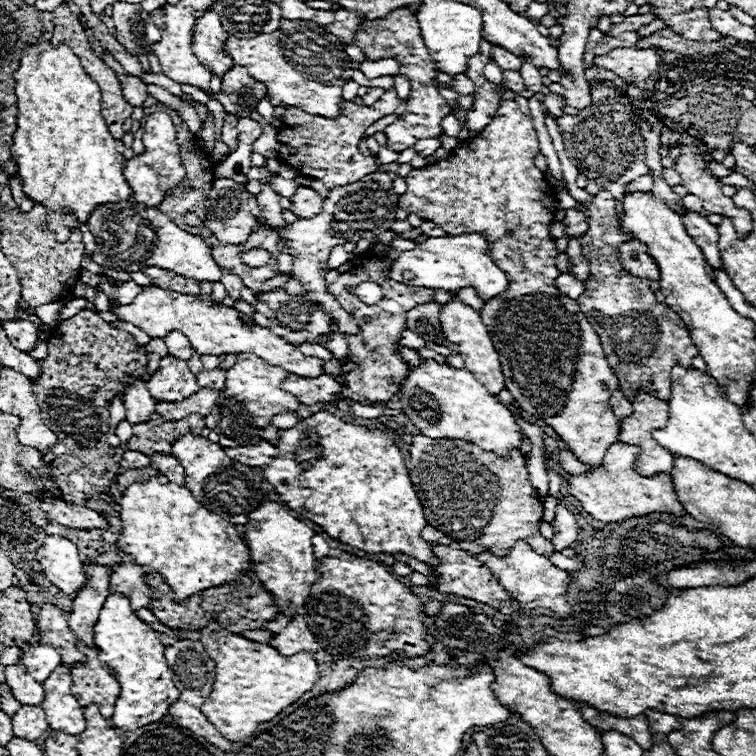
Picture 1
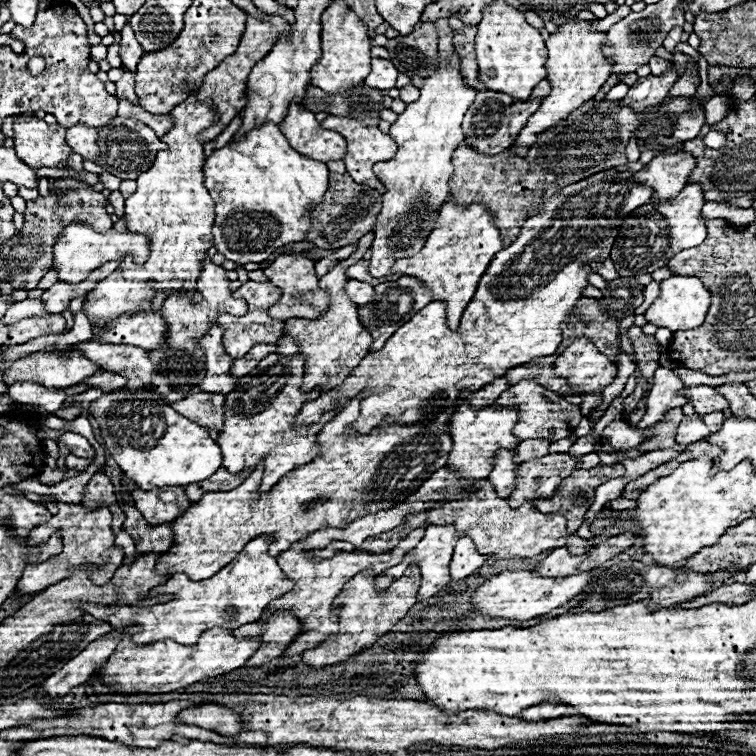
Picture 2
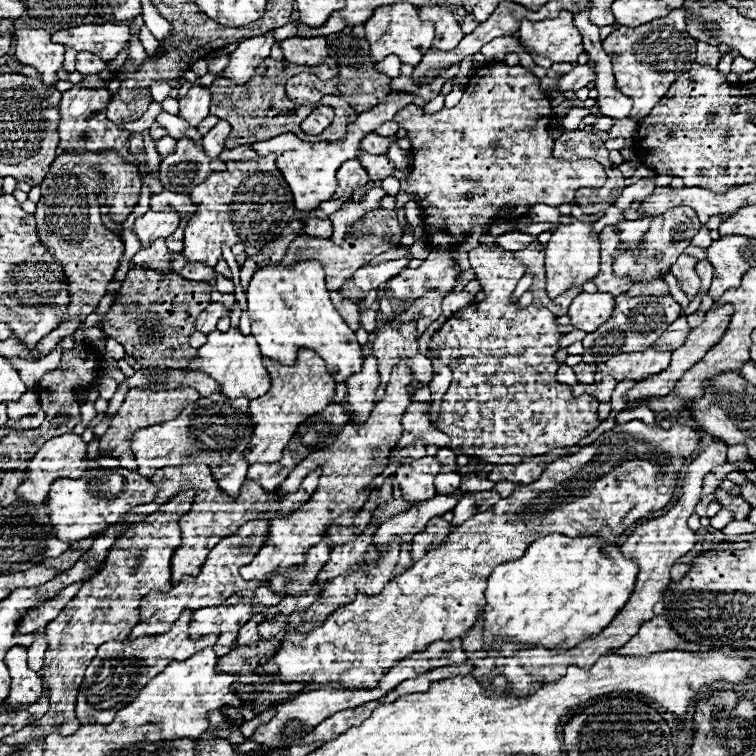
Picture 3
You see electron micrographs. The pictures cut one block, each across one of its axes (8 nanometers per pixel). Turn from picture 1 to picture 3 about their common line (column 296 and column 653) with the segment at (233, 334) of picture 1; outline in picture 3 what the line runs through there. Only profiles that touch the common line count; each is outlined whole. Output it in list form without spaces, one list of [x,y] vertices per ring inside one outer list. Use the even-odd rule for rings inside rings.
[[[648,348],[646,352],[630,352],[612,356],[608,362],[598,364],[596,382],[600,382],[604,376],[612,376],[618,382],[620,380],[646,380],[648,376],[660,374],[670,364],[670,352],[658,352],[654,348]]]

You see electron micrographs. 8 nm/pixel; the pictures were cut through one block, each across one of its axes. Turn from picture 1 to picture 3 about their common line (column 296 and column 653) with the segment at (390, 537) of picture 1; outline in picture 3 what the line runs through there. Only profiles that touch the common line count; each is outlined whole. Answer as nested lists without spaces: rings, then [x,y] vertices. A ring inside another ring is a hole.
[[[642,420],[616,424],[578,454],[548,464],[540,480],[532,484],[516,484],[516,490],[510,498],[502,498],[490,510],[480,512],[464,524],[456,526],[444,544],[412,564],[394,582],[388,582],[378,596],[358,594],[354,602],[330,614],[320,628],[314,628],[308,634],[288,632],[264,674],[272,674],[280,682],[304,682],[306,686],[302,692],[328,686],[350,690],[376,688],[382,680],[382,674],[396,666],[400,660],[414,652],[426,650],[428,644],[436,640],[462,638],[470,628],[474,628],[486,606],[484,592],[492,568],[510,560],[518,560],[526,552],[528,544],[532,544],[532,540],[548,536],[548,532],[564,532],[566,536],[602,536],[608,542],[616,542],[622,532],[632,528],[638,520],[662,510],[672,500],[672,494],[664,494],[660,488],[668,488],[668,484],[676,480],[676,474],[682,470],[682,462],[696,452],[698,444],[700,432],[684,424],[674,424],[668,430],[660,428],[658,424],[644,424]]]

